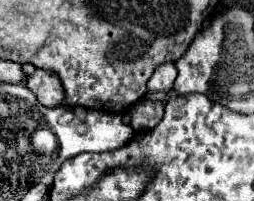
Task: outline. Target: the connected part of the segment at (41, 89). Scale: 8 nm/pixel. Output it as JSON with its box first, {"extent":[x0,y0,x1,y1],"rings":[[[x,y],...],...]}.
{"extent":[27,70,65,108],"rings":[[[37,70],[35,74],[29,76],[27,88],[37,96],[37,100],[39,100],[43,106],[51,106],[51,108],[63,106],[65,90],[63,90],[61,82],[57,80],[57,76],[53,76],[51,72]]]}

